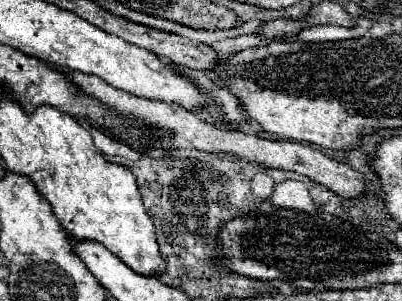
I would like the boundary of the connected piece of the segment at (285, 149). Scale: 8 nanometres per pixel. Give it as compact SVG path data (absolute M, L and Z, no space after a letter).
M57 68L57 72L65 72L65 76L69 76L69 80L73 80L73 84L79 84L79 88L85 88L85 92L89 92L89 96L97 96L97 100L101 100L101 104L109 104L109 108L117 108L117 112L127 112L127 116L137 116L137 120L141 120L141 124L145 124L145 120L149 120L149 124L157 124L157 128L161 128L161 132L163 132L161 148L153 148L153 152L149 152L149 154L165 156L167 152L171 152L175 148L197 148L197 150L223 154L223 156L233 154L237 158L249 160L249 162L265 166L265 168L295 170L297 174L305 174L311 180L331 188L333 192L337 192L339 196L345 196L345 198L351 198L351 196L355 198L365 192L365 184L363 184L363 178L359 172L355 172L349 164L331 160L323 152L313 150L305 144L265 140L259 136L247 136L237 130L223 130L223 128L217 128L217 126L205 122L203 118L195 116L191 110L181 108L179 104L165 104L159 100L141 100L137 96L129 96L127 92L117 92L115 88L109 88L109 84L105 84L105 80L97 80L97 76L81 76L79 72L73 72L69 68Z

